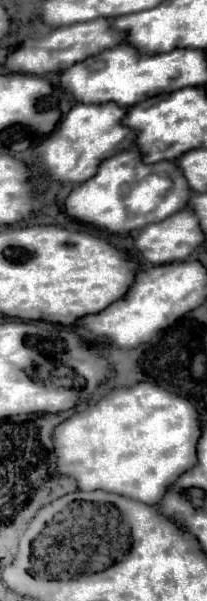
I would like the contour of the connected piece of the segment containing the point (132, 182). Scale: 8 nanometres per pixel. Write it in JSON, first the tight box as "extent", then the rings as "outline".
{"extent":[64,150,190,234],"outline":[[[126,150],[112,156],[110,160],[104,160],[98,166],[96,176],[76,186],[64,200],[64,208],[74,220],[92,224],[112,234],[126,234],[130,230],[144,228],[146,224],[154,224],[182,210],[188,202],[188,196],[190,188],[186,186],[186,180],[174,162],[166,160],[158,164],[142,164],[140,154],[136,150]]]}

